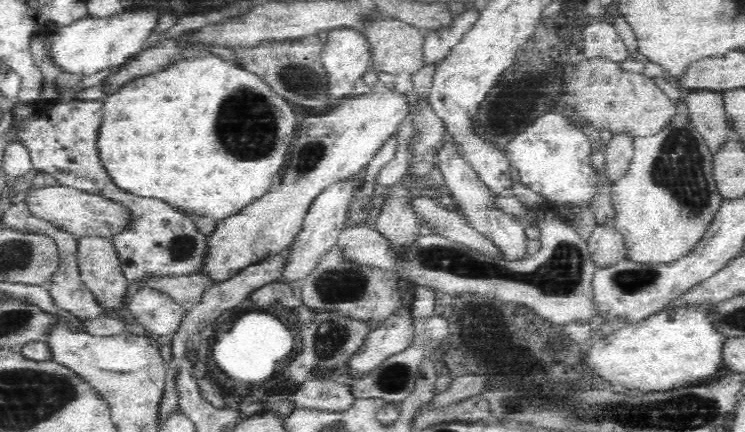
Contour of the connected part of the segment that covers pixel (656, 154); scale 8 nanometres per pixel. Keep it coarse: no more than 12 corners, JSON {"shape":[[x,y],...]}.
{"shape":[[689,115],[632,140],[611,190],[625,256],[686,256],[722,204]]}

